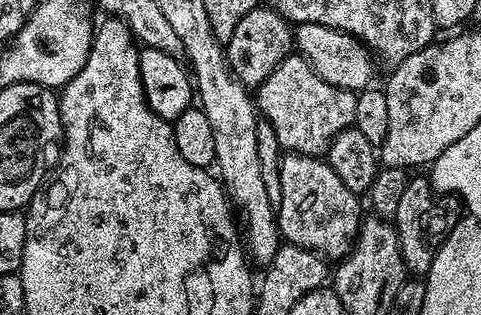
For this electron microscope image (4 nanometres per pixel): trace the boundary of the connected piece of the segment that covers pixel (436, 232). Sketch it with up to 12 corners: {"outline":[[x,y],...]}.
{"outline":[[410,178],[391,220],[410,276],[431,261],[458,219],[456,198]]}

